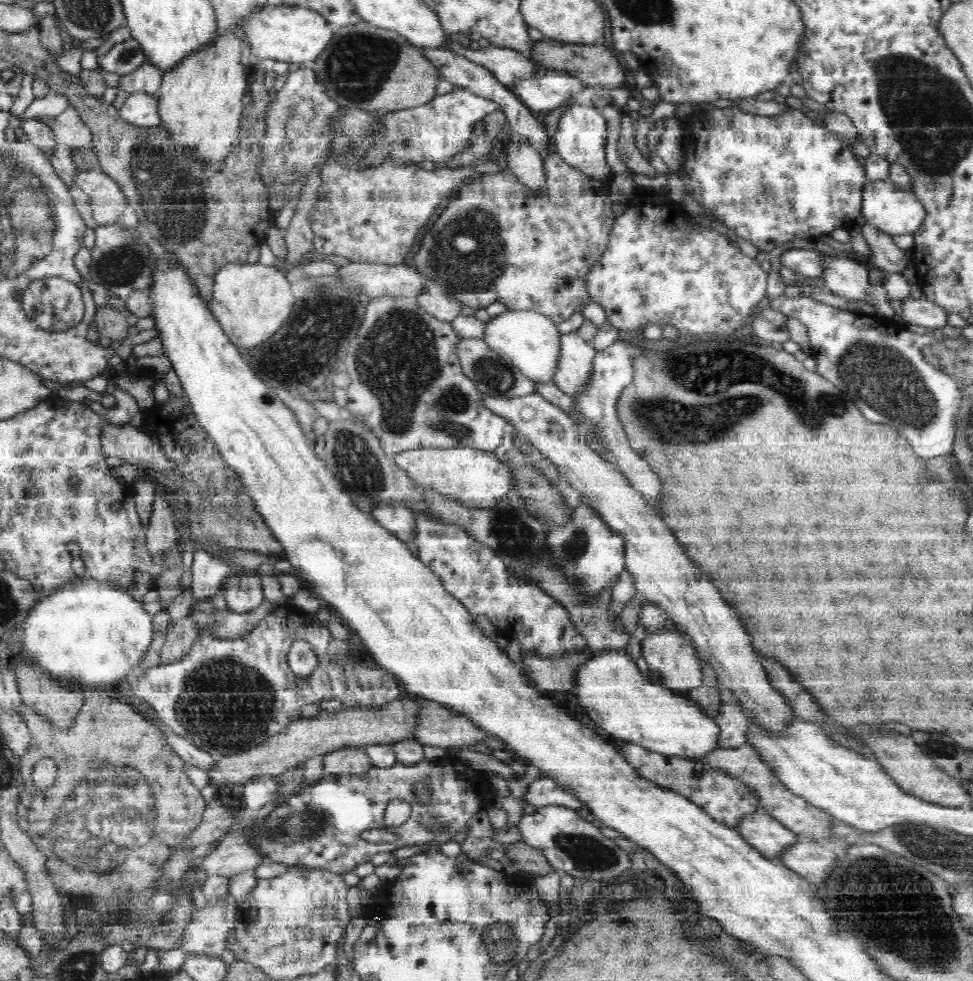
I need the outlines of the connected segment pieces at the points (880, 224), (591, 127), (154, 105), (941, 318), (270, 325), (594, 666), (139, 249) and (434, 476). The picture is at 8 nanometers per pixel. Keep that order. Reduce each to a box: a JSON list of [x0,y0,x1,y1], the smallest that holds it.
[[861,179,927,237],[554,101,613,181],[118,93,161,127],[902,296,949,328],[208,263,295,348],[570,650,719,759],[89,222,155,300],[394,448,515,508]]

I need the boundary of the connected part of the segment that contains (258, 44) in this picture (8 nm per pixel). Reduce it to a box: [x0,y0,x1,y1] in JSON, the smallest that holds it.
[239,5,334,66]

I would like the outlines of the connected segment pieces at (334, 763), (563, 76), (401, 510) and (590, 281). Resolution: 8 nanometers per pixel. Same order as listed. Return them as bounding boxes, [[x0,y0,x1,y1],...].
[[323,747,373,777],[506,68,586,114],[371,502,415,542],[585,189,769,334]]

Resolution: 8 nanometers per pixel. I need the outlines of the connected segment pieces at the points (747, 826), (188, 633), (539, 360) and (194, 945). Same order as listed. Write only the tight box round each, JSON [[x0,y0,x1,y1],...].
[[734,811,796,859],[160,618,197,664],[484,310,560,383],[181,894,238,957]]

